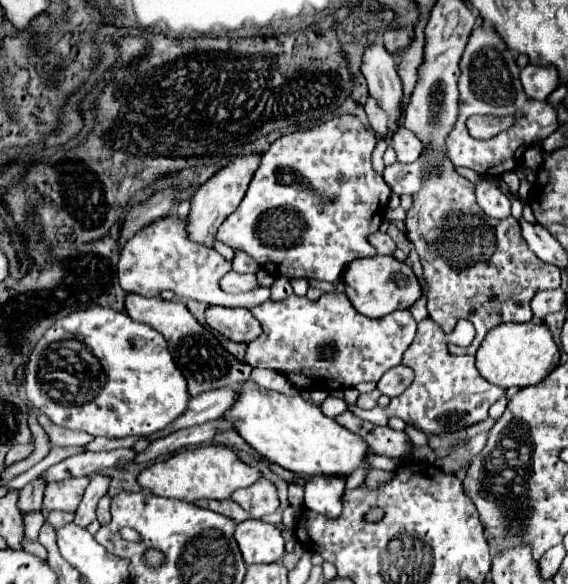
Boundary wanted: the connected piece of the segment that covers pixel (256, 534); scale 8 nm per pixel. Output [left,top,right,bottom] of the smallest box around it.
[234,520,284,564]

